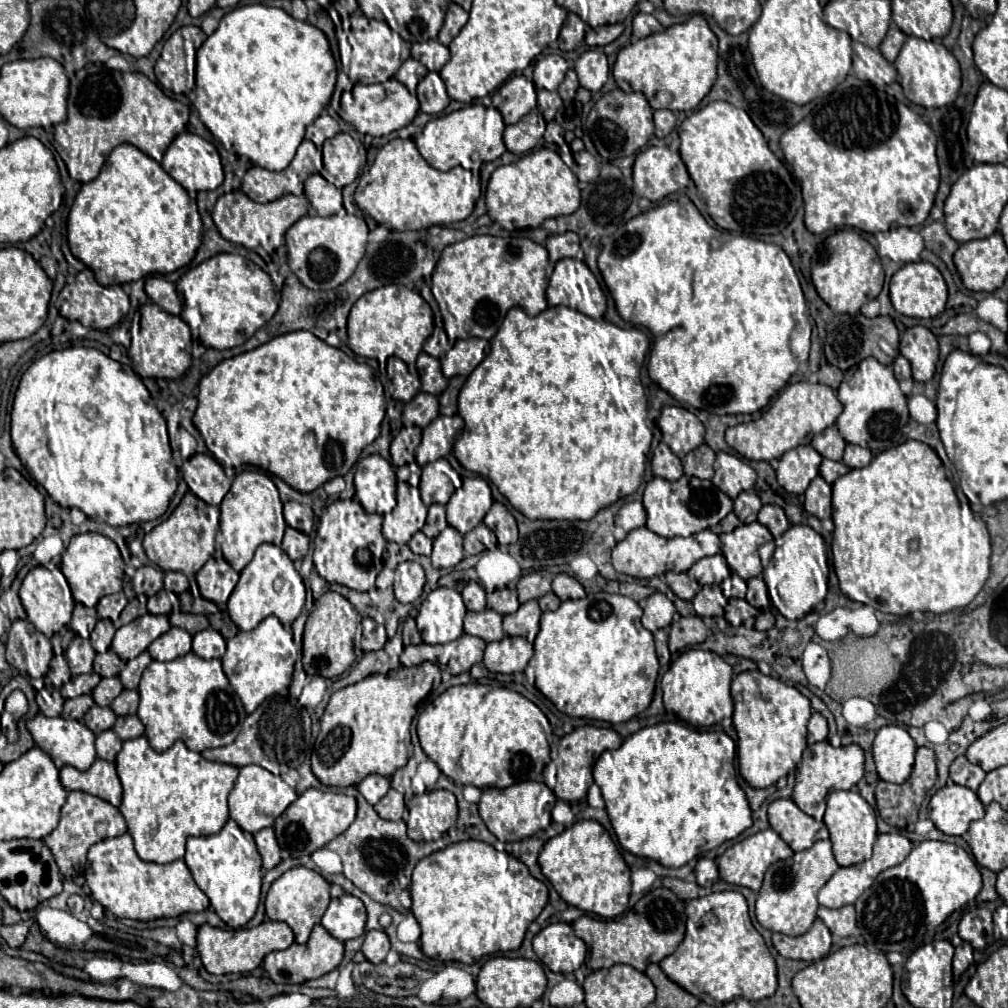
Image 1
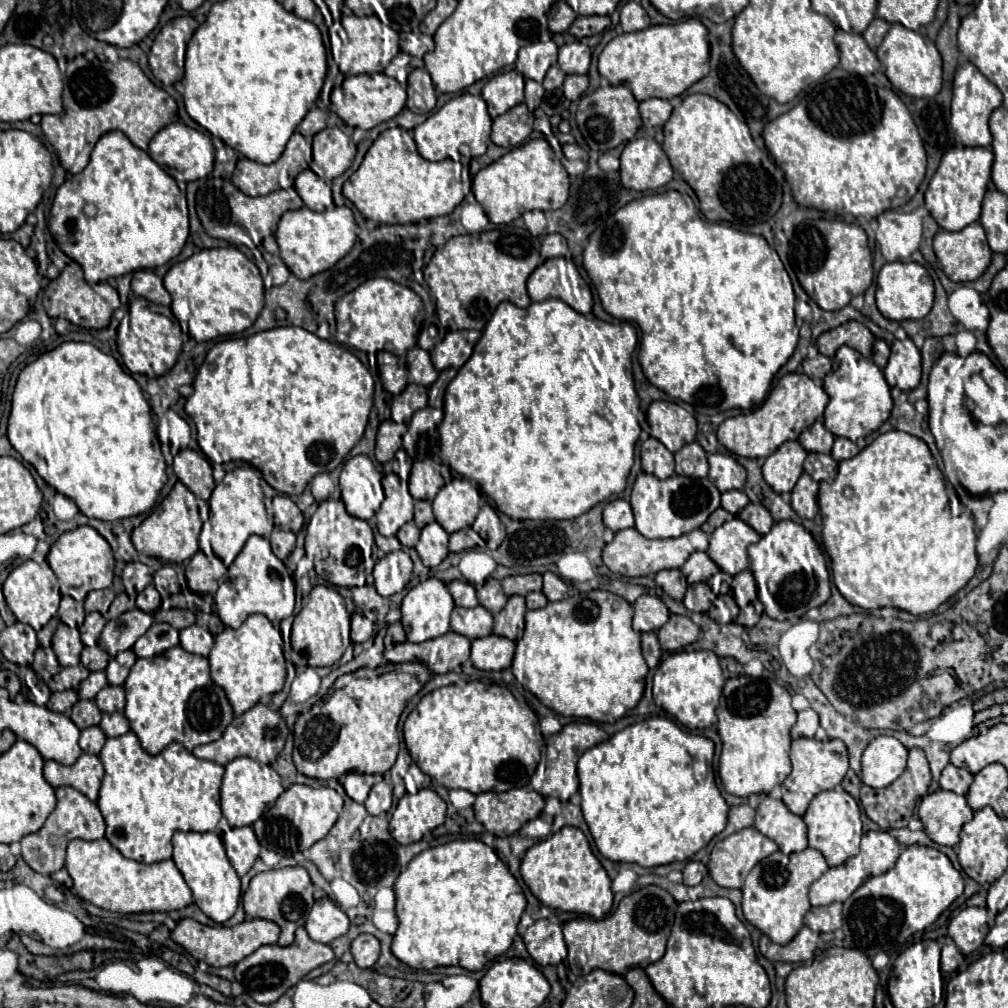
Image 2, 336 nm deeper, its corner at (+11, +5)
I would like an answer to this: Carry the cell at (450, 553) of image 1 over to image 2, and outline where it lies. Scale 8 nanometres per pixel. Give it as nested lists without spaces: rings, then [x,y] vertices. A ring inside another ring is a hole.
[[[432,522],[422,530],[416,552],[420,554],[424,566],[434,568],[448,556],[448,538],[450,534],[438,522]]]

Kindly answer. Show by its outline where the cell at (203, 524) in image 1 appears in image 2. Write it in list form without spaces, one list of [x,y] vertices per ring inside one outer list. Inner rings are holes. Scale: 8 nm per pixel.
[[[176,482],[166,500],[154,508],[140,526],[134,528],[132,544],[144,556],[154,556],[168,562],[184,562],[198,552],[198,536],[202,525],[209,519],[209,514],[207,501],[194,496],[182,482]]]

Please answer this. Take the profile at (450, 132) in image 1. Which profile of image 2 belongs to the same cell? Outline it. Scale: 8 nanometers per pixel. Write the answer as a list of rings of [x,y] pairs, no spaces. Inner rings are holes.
[[[460,94],[460,96],[454,96],[452,100],[448,100],[438,112],[434,112],[426,122],[422,122],[420,126],[414,128],[414,142],[418,146],[418,154],[426,160],[446,160],[446,158],[452,158],[454,162],[461,162],[467,166],[470,161],[482,156],[486,152],[486,146],[490,142],[490,132],[492,127],[492,118],[488,116],[488,110],[486,110],[486,104],[482,100],[482,96],[472,96],[472,94]]]

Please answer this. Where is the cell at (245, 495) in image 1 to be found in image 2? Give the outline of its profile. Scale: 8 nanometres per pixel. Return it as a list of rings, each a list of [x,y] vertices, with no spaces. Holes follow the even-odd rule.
[[[240,467],[226,473],[224,480],[216,484],[208,500],[209,519],[203,524],[199,536],[199,550],[208,558],[217,579],[228,571],[234,558],[240,554],[242,546],[252,534],[269,538],[274,528],[274,520],[267,513],[264,494],[260,486],[260,472],[256,468]]]

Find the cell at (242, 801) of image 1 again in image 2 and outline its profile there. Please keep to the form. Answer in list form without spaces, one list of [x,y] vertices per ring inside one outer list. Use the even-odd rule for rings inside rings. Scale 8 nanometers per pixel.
[[[236,758],[226,764],[220,796],[222,796],[222,814],[230,826],[252,826],[268,804],[272,804],[284,792],[282,780],[272,766],[256,764],[252,758]]]

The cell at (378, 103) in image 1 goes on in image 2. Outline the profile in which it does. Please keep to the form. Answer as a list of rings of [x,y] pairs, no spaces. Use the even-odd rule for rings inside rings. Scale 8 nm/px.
[[[364,74],[348,76],[340,86],[331,93],[331,110],[352,128],[372,130],[374,126],[392,120],[406,106],[406,90],[384,74]]]

